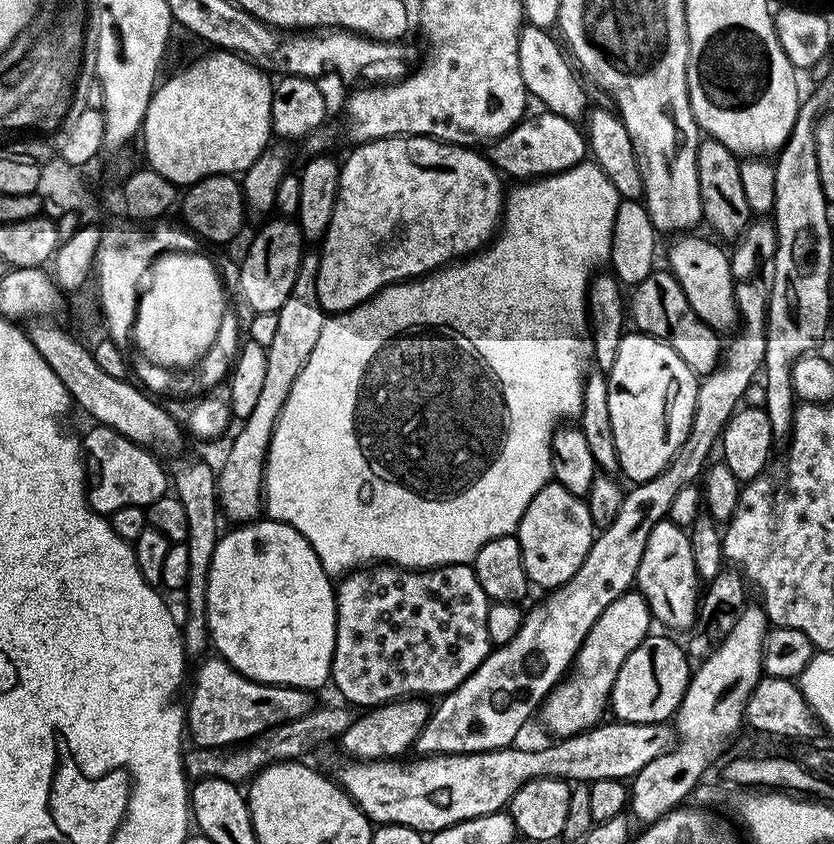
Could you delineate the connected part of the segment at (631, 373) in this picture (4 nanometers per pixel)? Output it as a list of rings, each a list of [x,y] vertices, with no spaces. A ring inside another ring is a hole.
[[[635,330],[622,338],[618,346],[618,358],[614,358],[614,366],[606,375],[610,390],[610,422],[614,425],[614,446],[618,446],[620,472],[628,475],[632,482],[654,478],[676,457],[678,446],[682,446],[690,430],[698,377],[664,341]]]

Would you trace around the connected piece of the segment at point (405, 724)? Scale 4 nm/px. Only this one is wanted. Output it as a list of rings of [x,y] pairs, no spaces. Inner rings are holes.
[[[409,698],[406,700],[392,700],[389,704],[361,711],[350,726],[340,735],[338,747],[345,752],[345,757],[356,762],[370,760],[391,760],[400,758],[407,748],[411,749],[416,743],[418,734],[426,726],[430,715],[430,704],[424,698]]]

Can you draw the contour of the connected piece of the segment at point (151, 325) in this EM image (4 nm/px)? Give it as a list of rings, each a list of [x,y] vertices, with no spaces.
[[[167,252],[164,253],[152,264],[152,267],[149,269],[148,281],[146,284],[146,289],[140,295],[140,302],[136,312],[136,322],[133,328],[133,343],[137,344],[137,351],[150,359],[152,363],[160,365],[166,368],[172,369],[187,369],[193,367],[205,353],[208,351],[210,346],[215,340],[217,332],[220,328],[220,322],[222,322],[223,315],[228,311],[228,304],[226,304],[226,296],[220,282],[220,278],[211,262],[211,260],[202,256],[202,253],[195,252]]]

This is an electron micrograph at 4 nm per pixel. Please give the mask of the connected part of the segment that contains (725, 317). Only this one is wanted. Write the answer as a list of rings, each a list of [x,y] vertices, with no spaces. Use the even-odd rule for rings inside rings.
[[[684,234],[673,239],[676,241],[668,252],[667,267],[682,286],[694,314],[698,314],[698,318],[715,332],[731,333],[737,327],[740,318],[732,285],[732,261],[729,253],[719,248],[719,243],[711,244],[710,241],[696,235]]]

